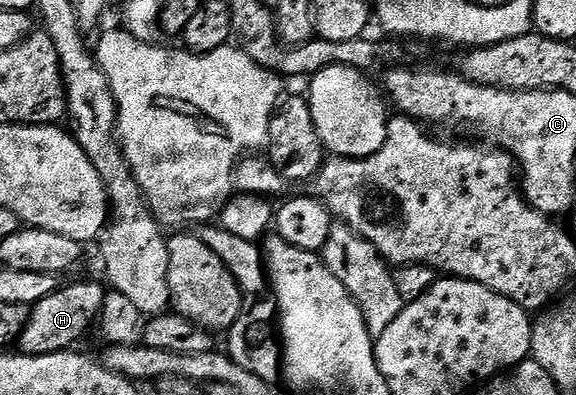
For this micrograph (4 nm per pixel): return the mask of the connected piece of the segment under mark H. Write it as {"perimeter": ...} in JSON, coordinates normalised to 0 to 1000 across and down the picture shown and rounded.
{"perimeter":[[[132,711],[127,722],[99,729],[97,739],[87,744],[80,757],[73,757],[64,772],[54,775],[49,795],[49,815],[42,830],[42,846],[33,858],[33,891],[47,894],[50,904],[66,899],[87,899],[89,894],[108,894],[123,886],[153,843],[153,830],[161,830],[163,815],[174,800],[174,777],[181,765],[184,739],[182,724],[172,722],[167,711]]]}

